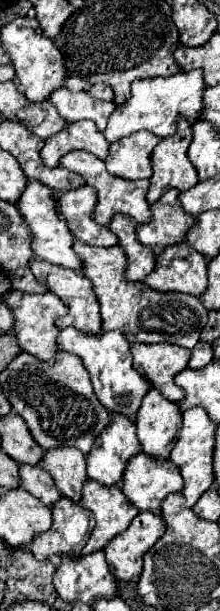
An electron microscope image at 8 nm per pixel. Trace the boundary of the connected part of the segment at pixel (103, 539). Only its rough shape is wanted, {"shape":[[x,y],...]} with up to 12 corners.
{"shape":[[83,486],[95,528],[83,556],[103,550],[139,510],[119,486]]}

